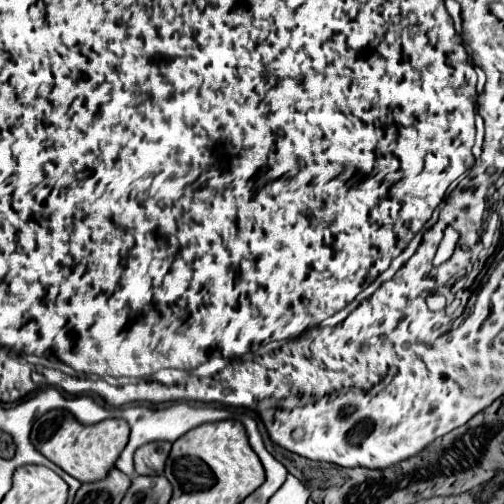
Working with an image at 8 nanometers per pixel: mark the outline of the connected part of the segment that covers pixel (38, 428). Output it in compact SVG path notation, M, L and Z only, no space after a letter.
M52 409L44 413L32 427L32 445L46 455L54 465L72 475L82 483L100 481L106 477L108 469L114 467L116 459L128 443L128 423L124 419L106 419L94 425L82 425L66 409Z

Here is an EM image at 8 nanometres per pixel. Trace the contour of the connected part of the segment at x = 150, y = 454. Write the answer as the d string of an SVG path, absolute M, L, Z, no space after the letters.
M152 441L136 449L134 467L138 475L160 475L164 471L164 463L168 459L172 443L168 441Z

